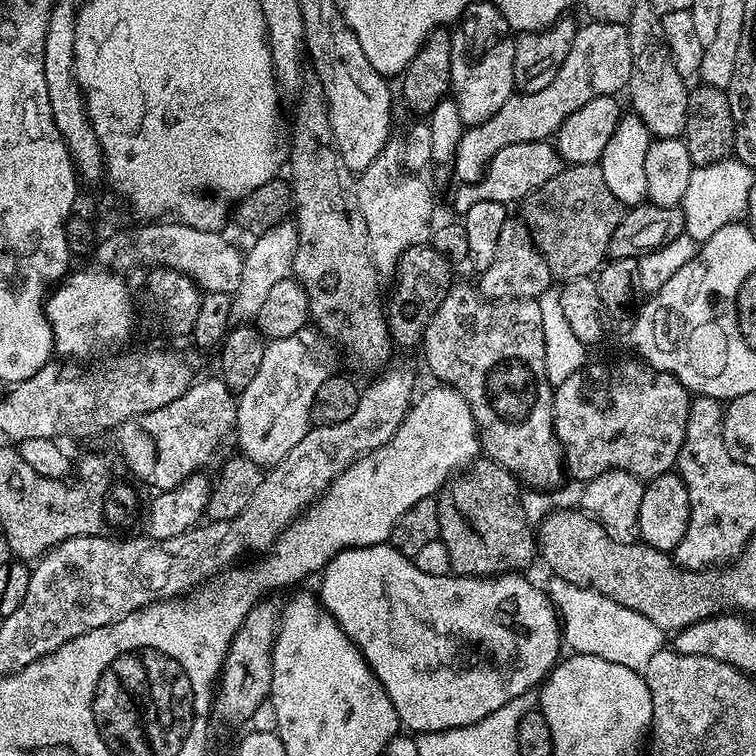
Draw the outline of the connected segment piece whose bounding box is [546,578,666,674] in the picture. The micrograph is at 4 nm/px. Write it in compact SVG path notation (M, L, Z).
M555 578L549 579L549 581L549 584L546 584L548 599L556 607L556 615L560 617L563 643L567 647L569 644L573 653L606 658L606 662L618 662L618 666L626 666L630 670L642 674L646 670L646 666L650 666L650 658L654 658L654 654L658 654L660 649L665 647L666 634L661 628L654 626L654 622L650 622L650 618L646 618L589 588L579 588L570 582Z

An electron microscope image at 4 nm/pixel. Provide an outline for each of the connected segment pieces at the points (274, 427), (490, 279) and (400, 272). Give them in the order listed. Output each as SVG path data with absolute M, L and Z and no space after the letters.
M299 335L265 343L262 366L258 366L258 374L254 374L250 386L239 393L236 401L235 443L240 443L239 451L258 465L271 466L282 462L282 458L286 458L286 454L290 454L290 450L302 442L310 427L314 394L318 394L318 386L322 386L322 382L326 382L330 375L327 362L304 339L303 335Z
M509 218L498 237L498 247L494 253L494 262L479 273L478 291L481 296L493 300L534 300L540 298L544 291L553 287L552 271L546 266L546 258L536 248L532 235L523 219Z
M431 243L419 244L406 250L398 262L394 273L396 285L392 288L392 297L386 300L388 333L397 349L412 348L424 339L424 327L429 318L438 310L442 298L454 283L452 277L453 261L442 258Z

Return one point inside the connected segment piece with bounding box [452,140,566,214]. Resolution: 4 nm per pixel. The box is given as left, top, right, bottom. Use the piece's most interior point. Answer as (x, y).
(513, 173)

